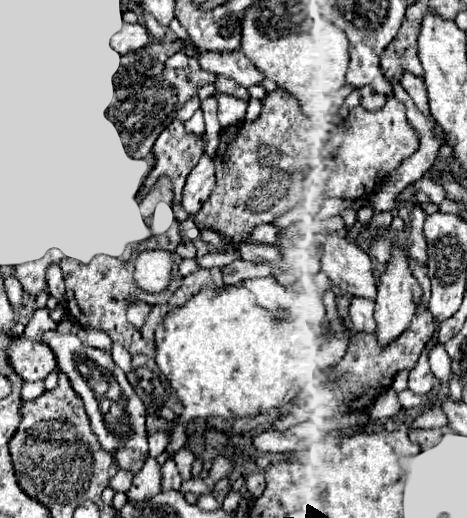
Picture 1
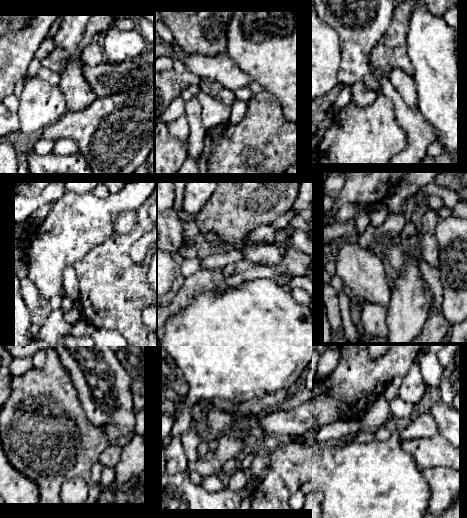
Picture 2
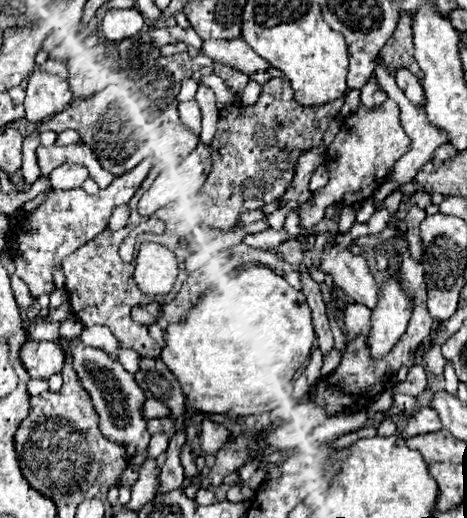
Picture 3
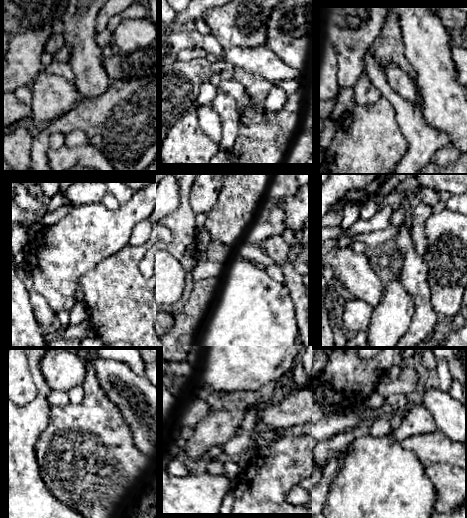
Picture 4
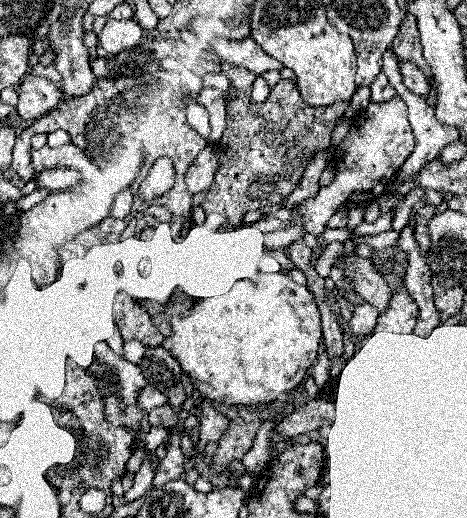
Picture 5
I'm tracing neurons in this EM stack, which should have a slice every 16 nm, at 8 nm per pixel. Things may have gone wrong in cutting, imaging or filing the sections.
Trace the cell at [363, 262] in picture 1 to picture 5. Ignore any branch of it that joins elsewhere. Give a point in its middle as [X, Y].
[370, 285]

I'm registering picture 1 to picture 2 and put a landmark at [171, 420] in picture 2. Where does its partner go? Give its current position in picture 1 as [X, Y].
[165, 439]

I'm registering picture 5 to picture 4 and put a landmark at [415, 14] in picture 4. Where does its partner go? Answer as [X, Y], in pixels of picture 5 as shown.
[433, 15]

